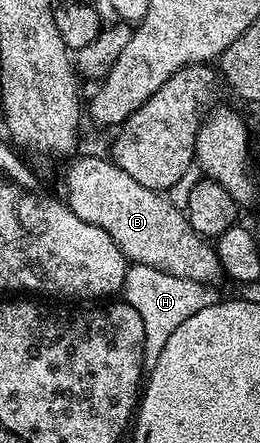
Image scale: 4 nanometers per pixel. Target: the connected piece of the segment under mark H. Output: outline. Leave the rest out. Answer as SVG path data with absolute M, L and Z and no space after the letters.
M133 264L126 269L123 298L131 308L135 308L135 312L139 312L139 320L143 320L146 367L151 368L155 364L159 352L163 352L167 339L171 337L171 332L175 332L175 328L183 324L183 320L191 320L195 312L203 312L203 308L218 301L219 294L213 289L212 285L173 276L159 268Z

